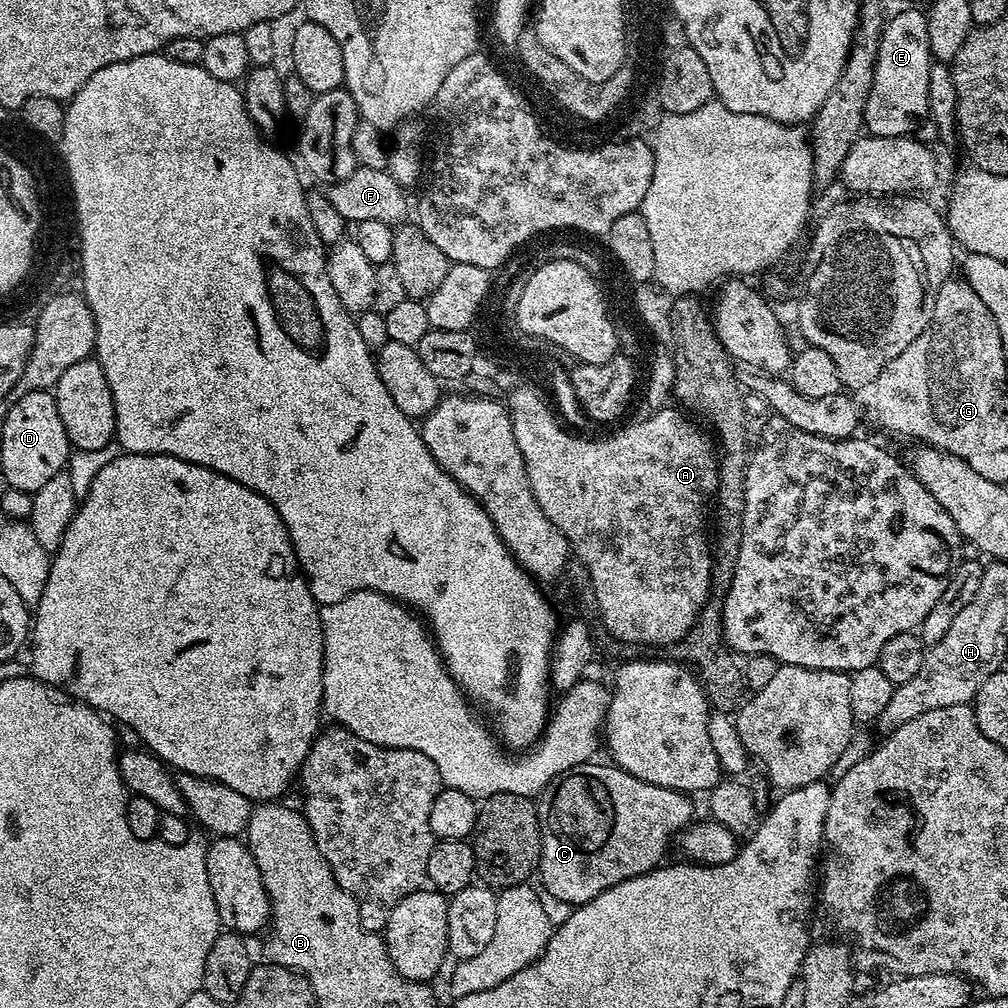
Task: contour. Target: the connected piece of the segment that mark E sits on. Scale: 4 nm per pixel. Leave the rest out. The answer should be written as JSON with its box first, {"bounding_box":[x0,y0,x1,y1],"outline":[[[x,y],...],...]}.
{"bounding_box":[864,8,934,136],"outline":[[[904,8],[897,16],[889,15],[884,25],[884,33],[878,42],[878,58],[874,66],[874,82],[870,86],[870,98],[866,98],[864,127],[873,136],[911,136],[917,130],[920,119],[928,114],[928,90],[930,66],[934,62],[930,42],[926,34],[927,15],[916,8]]]}

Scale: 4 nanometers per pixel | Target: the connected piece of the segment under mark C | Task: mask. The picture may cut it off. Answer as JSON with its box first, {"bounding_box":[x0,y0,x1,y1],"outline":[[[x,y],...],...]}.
{"bounding_box":[536,762,694,906],"outline":[[[589,762],[580,764],[576,768],[566,770],[562,774],[558,774],[548,783],[540,792],[536,800],[536,813],[538,814],[538,822],[540,823],[540,862],[538,865],[538,880],[544,883],[543,891],[553,896],[556,900],[561,900],[567,906],[579,906],[590,902],[594,898],[598,898],[598,894],[602,894],[602,890],[606,890],[610,886],[618,886],[618,882],[626,882],[635,876],[641,876],[647,872],[653,872],[655,868],[661,867],[665,863],[664,855],[668,852],[668,844],[673,843],[674,837],[679,833],[680,829],[687,828],[693,823],[694,815],[692,816],[692,800],[691,795],[675,792],[669,788],[662,786],[654,786],[645,780],[634,778],[634,774],[630,774],[626,770],[617,768],[611,762],[605,764],[596,764],[597,762]]]}

